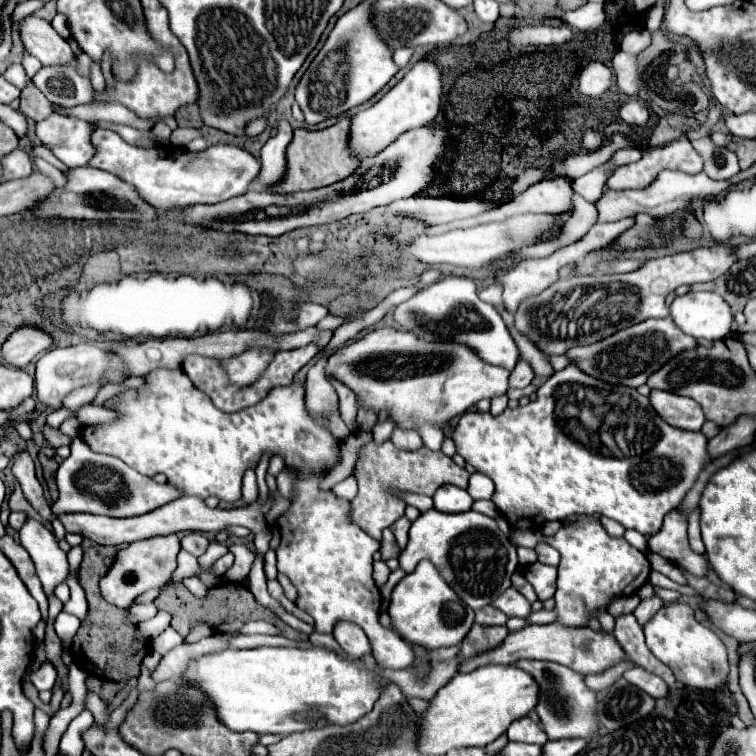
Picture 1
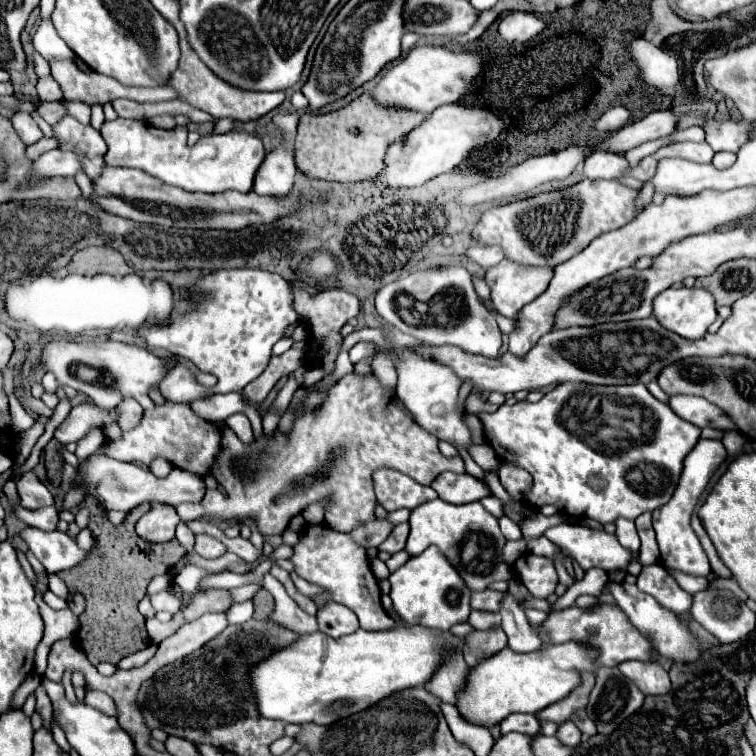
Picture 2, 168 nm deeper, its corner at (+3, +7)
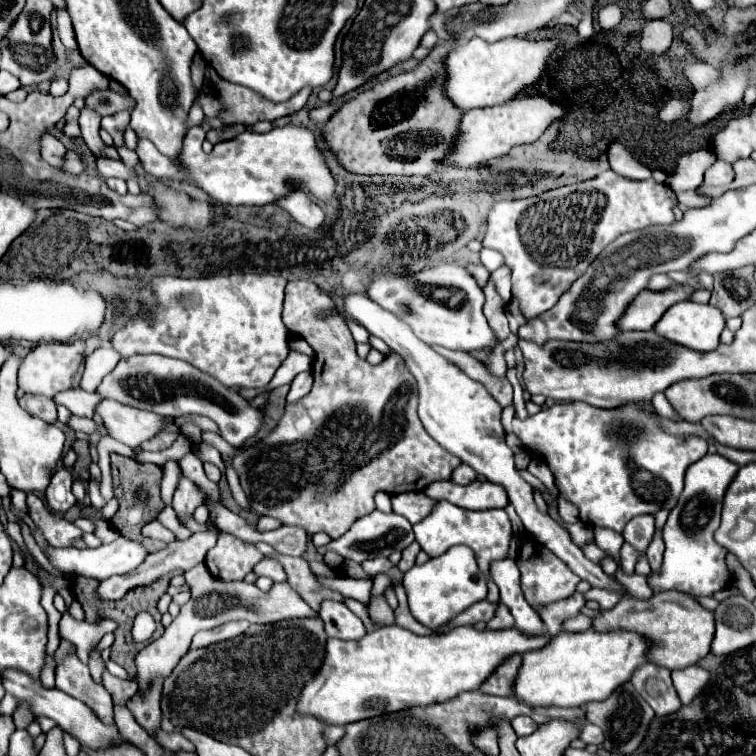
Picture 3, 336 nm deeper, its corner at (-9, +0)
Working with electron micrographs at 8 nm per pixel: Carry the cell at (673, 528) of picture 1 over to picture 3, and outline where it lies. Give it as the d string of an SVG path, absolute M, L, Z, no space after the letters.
M718 453L704 455L696 465L688 467L684 491L662 529L666 543L662 567L658 573L648 575L648 585L654 593L678 589L696 597L710 597L730 585L730 571L726 567L728 551L714 541L714 531L721 522L722 497L736 473L738 465Z

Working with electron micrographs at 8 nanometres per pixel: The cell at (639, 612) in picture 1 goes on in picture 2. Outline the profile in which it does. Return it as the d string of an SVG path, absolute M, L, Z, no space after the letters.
M652 564L652 566L642 568L636 586L640 592L650 594L662 606L674 610L676 614L686 614L690 610L692 594L684 592L676 584L676 580L660 564Z

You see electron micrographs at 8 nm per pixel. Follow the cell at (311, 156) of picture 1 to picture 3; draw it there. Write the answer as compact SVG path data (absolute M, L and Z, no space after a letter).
M438 41L414 71L400 73L344 103L324 125L324 139L342 165L362 175L434 175L458 137L464 115L446 95L444 59L456 41Z

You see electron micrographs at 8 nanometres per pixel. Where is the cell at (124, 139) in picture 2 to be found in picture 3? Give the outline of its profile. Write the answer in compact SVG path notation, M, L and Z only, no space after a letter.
M284 125L274 127L270 133L254 133L244 131L230 141L222 141L214 145L212 153L202 151L202 127L192 127L184 139L184 151L180 153L180 161L188 167L188 175L180 175L176 167L172 167L166 155L160 155L148 139L140 139L136 153L142 161L146 173L156 179L180 179L192 185L202 187L208 195L212 195L222 205L266 205L276 203L290 195L296 189L302 189L314 195L320 203L328 203L334 197L336 181L324 161L320 147L314 141L312 129L304 125Z

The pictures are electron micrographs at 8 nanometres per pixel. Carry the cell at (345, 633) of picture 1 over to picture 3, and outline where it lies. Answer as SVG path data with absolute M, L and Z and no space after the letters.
M326 599L326 601L320 603L318 615L324 621L328 637L360 639L362 635L366 635L366 629L362 625L362 621L344 603Z

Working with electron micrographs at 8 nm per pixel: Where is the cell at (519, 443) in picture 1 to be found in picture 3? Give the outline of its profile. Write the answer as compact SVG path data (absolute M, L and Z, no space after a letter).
M558 403L558 405L550 407L550 409L542 409L540 413L532 415L532 417L528 417L528 419L524 419L524 421L520 421L518 417L514 417L514 421L512 421L512 431L520 437L520 441L524 443L526 449L534 451L534 453L550 467L550 471L552 471L554 477L556 477L556 485L558 485L560 497L564 497L564 499L572 501L574 505L578 505L578 509L580 509L580 519L582 519L584 523L588 523L588 525L592 525L592 527L608 527L608 529L614 529L614 531L622 533L624 525L626 525L632 517L636 517L636 515L642 515L642 513L658 513L660 507L662 507L662 509L672 509L672 507L676 505L680 493L682 493L686 469L688 469L692 463L696 463L698 459L702 459L702 457L706 455L706 449L708 449L708 443L706 443L704 439L700 439L700 437L676 439L674 435L664 433L664 431L658 427L658 423L656 423L656 419L652 417L650 411L652 411L652 405L644 405L644 407L618 407L616 411L604 411L604 409L596 409L596 407L592 407L592 405L586 405L586 403Z

